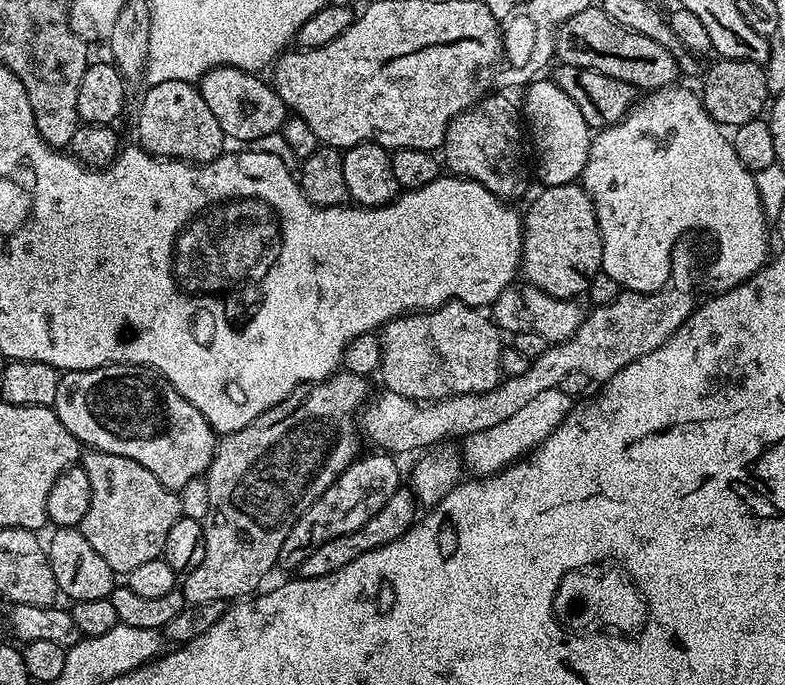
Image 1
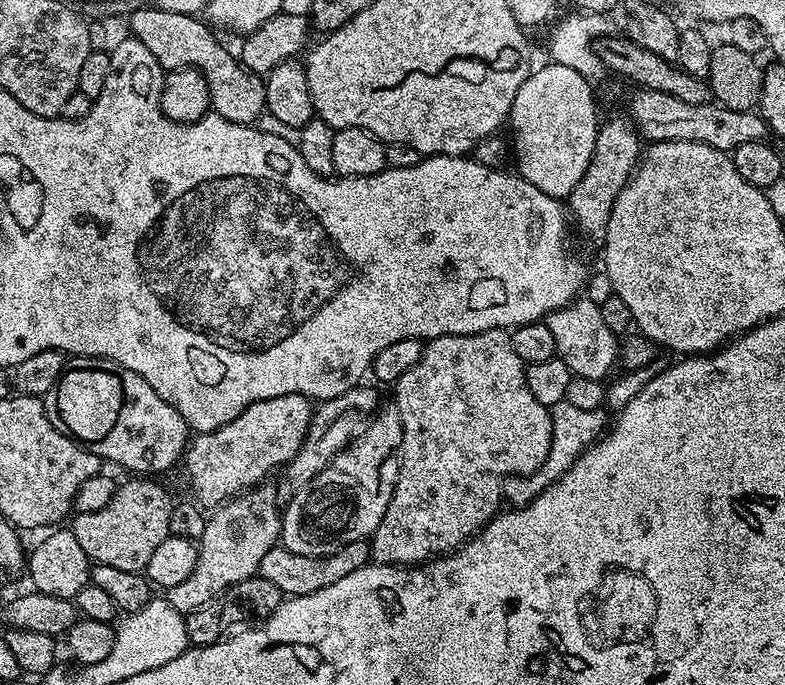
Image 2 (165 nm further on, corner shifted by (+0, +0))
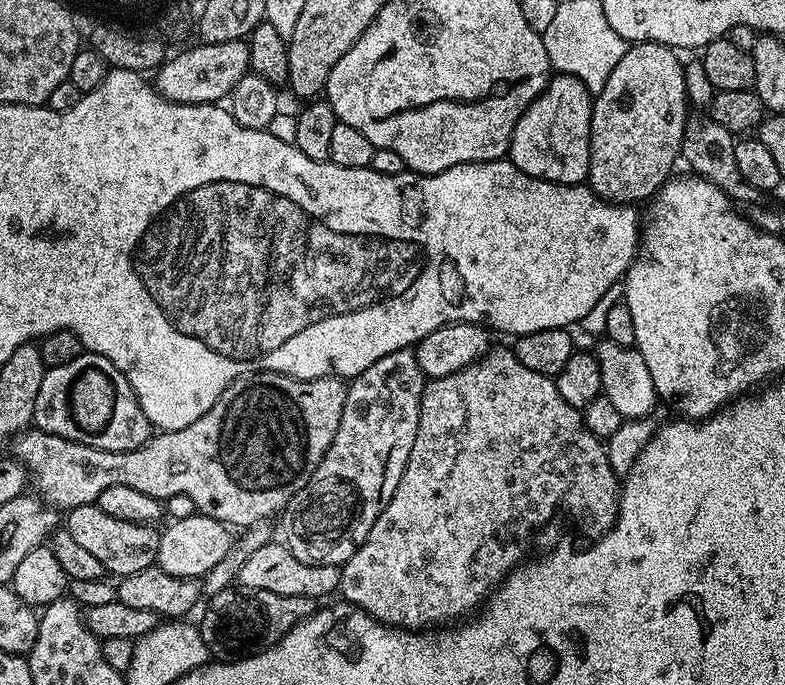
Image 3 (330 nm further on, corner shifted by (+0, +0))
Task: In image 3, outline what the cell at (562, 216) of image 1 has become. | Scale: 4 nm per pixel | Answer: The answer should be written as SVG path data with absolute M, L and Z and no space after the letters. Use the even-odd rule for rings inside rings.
M633 43L626 48L622 60L611 71L600 92L595 93L590 118L590 166L586 184L603 200L630 205L635 205L636 200L651 201L673 175L672 167L681 159L684 128L690 117L684 64L676 56L679 56L677 49L664 44Z

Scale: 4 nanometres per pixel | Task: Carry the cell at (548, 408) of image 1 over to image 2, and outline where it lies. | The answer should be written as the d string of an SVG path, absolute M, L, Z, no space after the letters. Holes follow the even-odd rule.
M567 400L556 403L553 408L549 409L549 412L551 414L551 446L546 462L543 463L540 470L533 472L530 477L506 476L501 484L503 499L507 503L510 501L510 504L515 507L524 507L537 494L560 478L581 453L603 435L608 424L607 411L604 408L583 410L578 408L578 406L571 405Z

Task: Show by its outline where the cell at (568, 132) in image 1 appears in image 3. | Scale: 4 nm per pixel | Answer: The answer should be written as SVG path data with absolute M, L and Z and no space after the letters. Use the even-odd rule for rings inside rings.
M556 74L541 94L518 118L508 156L512 164L538 178L555 184L584 184L590 166L590 118L594 96L573 76Z

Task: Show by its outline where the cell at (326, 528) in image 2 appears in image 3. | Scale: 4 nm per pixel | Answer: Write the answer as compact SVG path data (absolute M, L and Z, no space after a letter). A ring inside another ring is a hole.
M412 348L394 350L394 354L386 354L386 358L378 358L378 362L374 362L374 366L366 366L366 370L362 370L362 374L351 377L350 383L347 385L346 406L342 406L342 422L338 422L338 434L334 434L334 442L330 442L330 450L326 450L322 462L318 462L310 482L306 482L306 486L302 486L302 490L298 490L298 494L294 494L294 498L282 513L282 519L284 519L282 540L288 545L290 554L294 554L294 558L314 566L334 566L335 564L343 566L358 550L358 546L362 546L362 542L366 542L366 534L370 534L370 526L374 526L374 522L378 522L378 514L382 514L382 510L390 502L394 490L398 490L398 482L402 478L402 474L408 469L410 450L414 450L414 438L418 434L420 425L420 399L424 393L425 383L426 377L418 366L418 358Z

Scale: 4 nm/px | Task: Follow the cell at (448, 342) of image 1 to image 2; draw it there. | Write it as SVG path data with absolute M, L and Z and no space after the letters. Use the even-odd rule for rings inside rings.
M491 328L485 332L475 332L465 336L439 336L424 344L424 353L402 378L394 385L396 401L394 407L402 422L402 446L400 447L400 473L394 486L394 494L386 506L386 514L382 514L382 522L373 530L370 537L370 556L378 564L399 564L415 566L423 564L437 556L455 552L461 544L471 540L493 516L502 508L501 484L506 476L531 476L540 470L546 462L551 446L551 414L549 408L534 399L530 394L530 386L526 386L525 365L514 351L511 331L503 328Z

